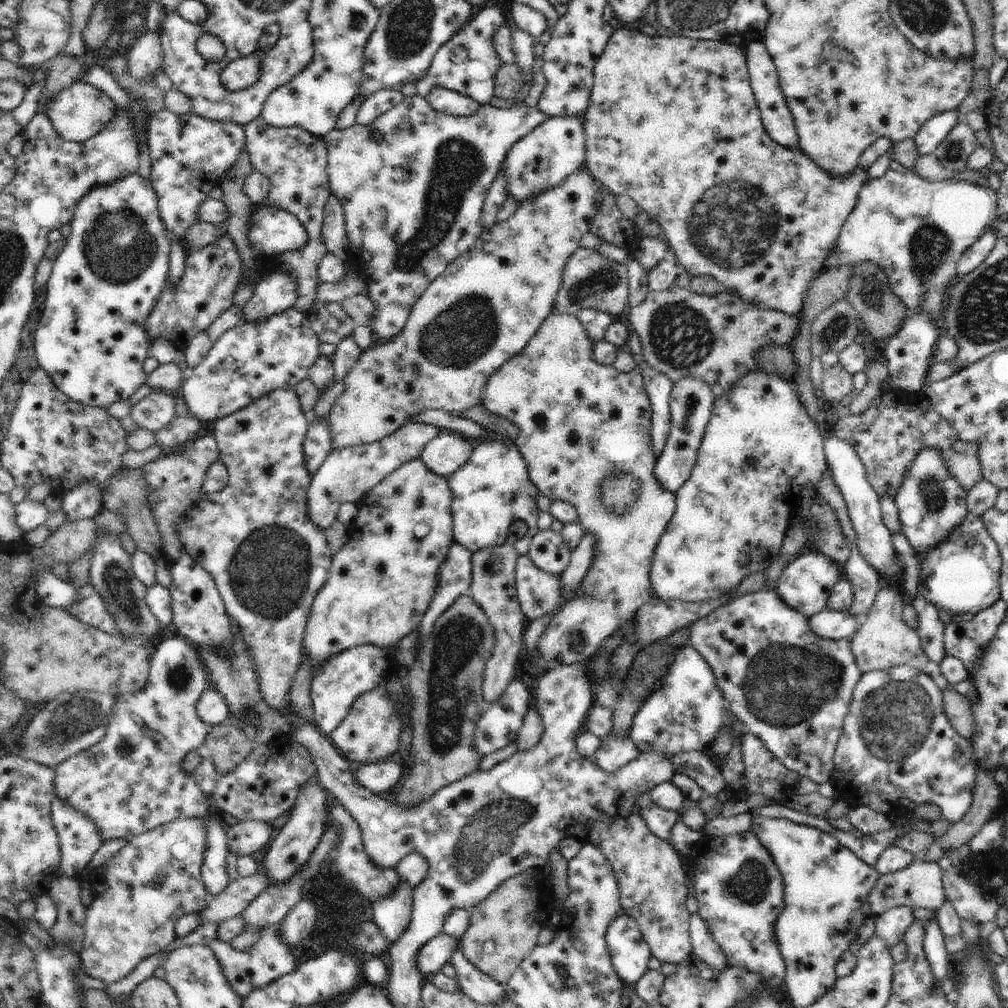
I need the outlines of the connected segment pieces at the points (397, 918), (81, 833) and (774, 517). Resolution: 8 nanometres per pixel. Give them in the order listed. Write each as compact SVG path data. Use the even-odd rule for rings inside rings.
M401 880L401 885L392 895L372 905L372 920L390 945L393 945L407 931L413 892L414 889Z
M58 797L51 802L51 819L61 844L57 876L80 880L82 872L101 847L98 829L94 822L64 805Z
M758 368L756 371L750 371L742 380L739 380L732 392L726 393L714 401L714 408L704 438L699 446L694 468L691 470L690 478L675 492L674 514L667 524L666 530L662 533L653 554L649 579L655 595L661 602L670 599L691 603L694 601L711 601L731 594L741 583L741 580L760 571L765 571L780 555L779 552L790 519L799 508L800 491L804 488L804 484L808 484L808 482L814 484L817 495L820 495L818 494L817 482L822 478L825 470L828 469L823 438L816 422L807 415L806 409L802 406L800 397L793 386L792 382L769 375ZM750 461L754 461L755 465L750 466Z

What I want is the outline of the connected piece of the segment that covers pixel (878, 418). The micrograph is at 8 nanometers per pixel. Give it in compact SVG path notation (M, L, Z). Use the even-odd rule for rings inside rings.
M892 389L875 396L872 406L859 415L839 418L831 432L846 441L855 450L864 465L867 479L878 496L895 498L901 489L910 465L924 449L938 449L944 466L966 492L983 479L979 466L978 442L963 441L951 424L934 410L933 404L922 392L904 393Z

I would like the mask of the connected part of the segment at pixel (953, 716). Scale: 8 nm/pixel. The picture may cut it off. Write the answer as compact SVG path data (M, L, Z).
M944 688L942 692L948 722L960 736L963 736L965 739L972 738L975 733L975 722L970 700L955 689Z

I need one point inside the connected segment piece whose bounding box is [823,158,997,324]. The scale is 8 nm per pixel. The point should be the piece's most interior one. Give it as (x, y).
(916, 231)

